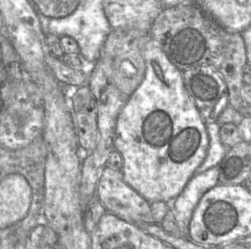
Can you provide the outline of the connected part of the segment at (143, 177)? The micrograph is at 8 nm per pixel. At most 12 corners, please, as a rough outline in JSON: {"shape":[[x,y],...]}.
{"shape":[[151,37],[118,115],[127,184],[171,203],[206,158],[206,123]]}

